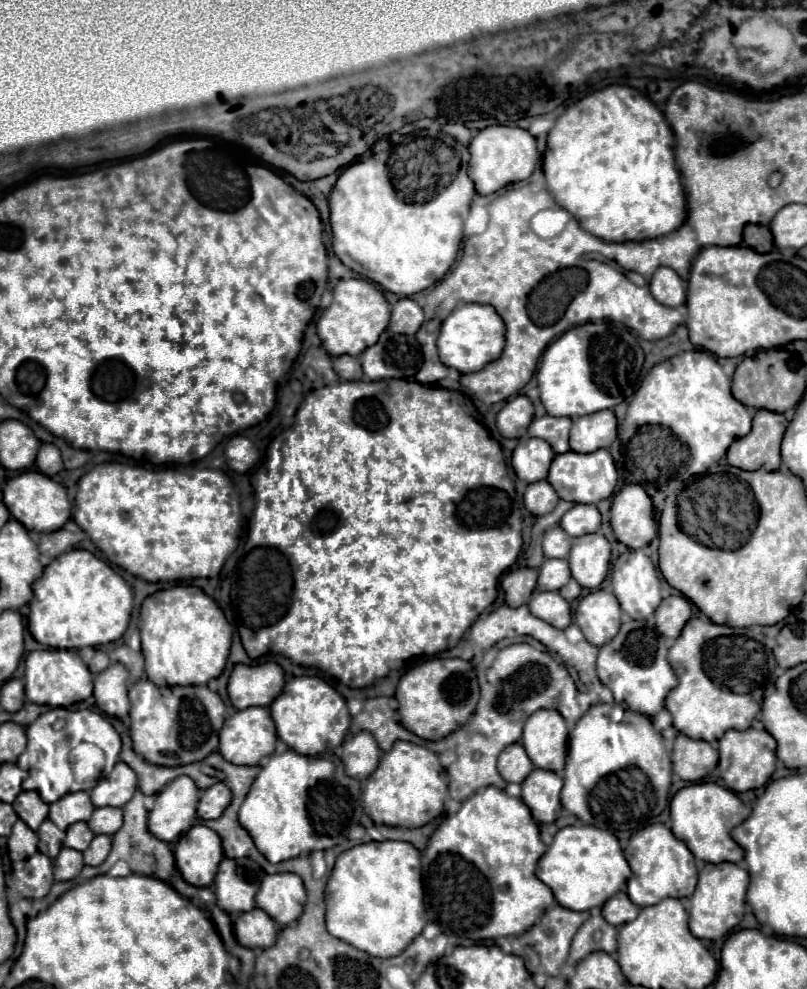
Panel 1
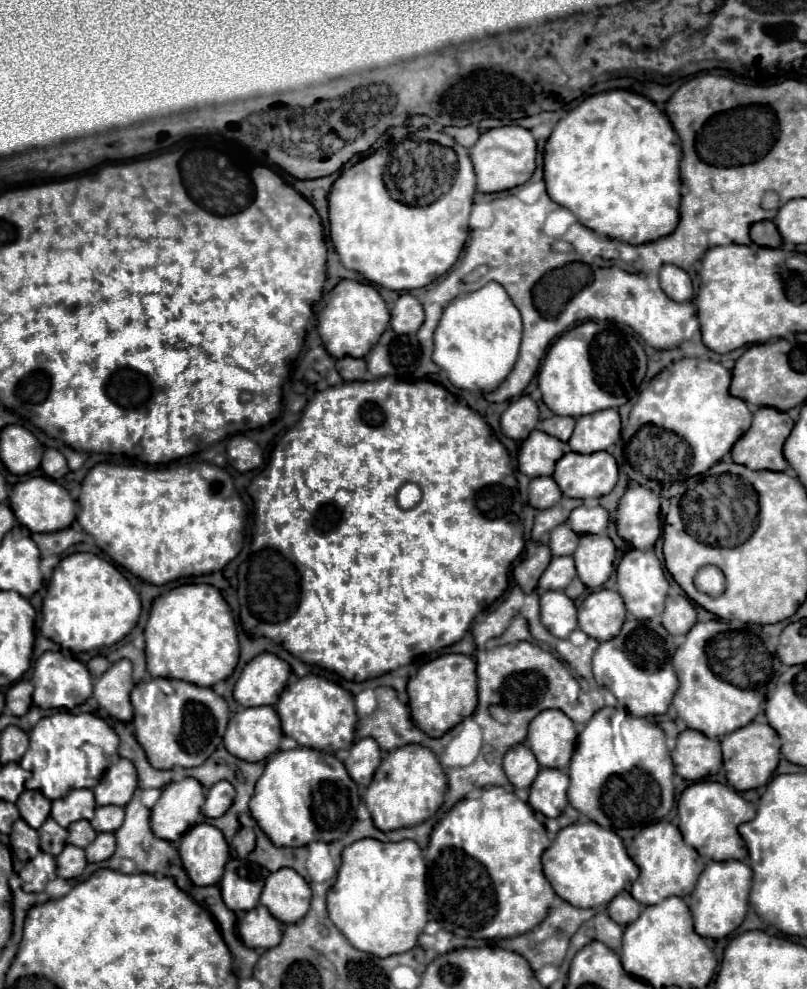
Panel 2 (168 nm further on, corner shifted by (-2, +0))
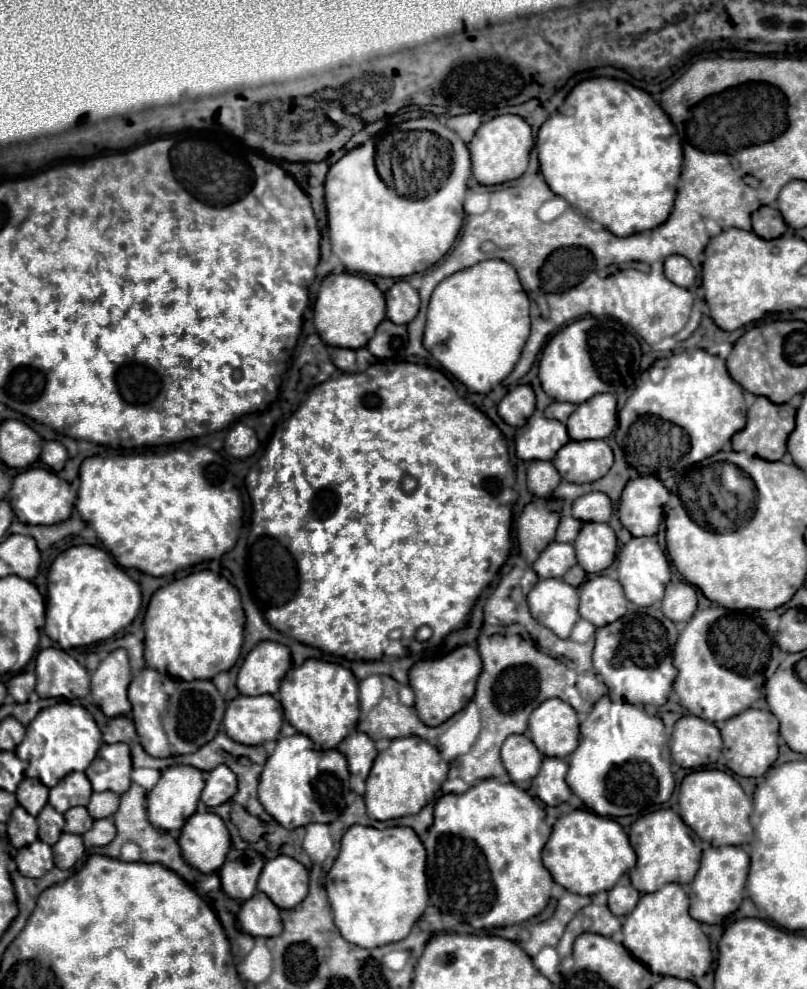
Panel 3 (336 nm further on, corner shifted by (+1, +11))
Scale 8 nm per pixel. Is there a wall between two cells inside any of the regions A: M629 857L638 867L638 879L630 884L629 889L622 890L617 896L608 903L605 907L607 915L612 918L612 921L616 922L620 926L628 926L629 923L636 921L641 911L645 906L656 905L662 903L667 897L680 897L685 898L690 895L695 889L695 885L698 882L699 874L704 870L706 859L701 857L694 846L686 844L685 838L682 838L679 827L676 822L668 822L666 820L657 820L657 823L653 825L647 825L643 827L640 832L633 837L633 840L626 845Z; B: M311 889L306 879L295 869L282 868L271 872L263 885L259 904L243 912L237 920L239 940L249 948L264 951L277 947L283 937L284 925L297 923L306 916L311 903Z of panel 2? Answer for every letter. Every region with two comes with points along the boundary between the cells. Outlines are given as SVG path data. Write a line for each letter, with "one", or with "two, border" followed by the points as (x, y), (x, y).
A: two, border (629, 889), (628, 891), (631, 895), (644, 906)
B: two, border (259, 904), (263, 904), (283, 925)

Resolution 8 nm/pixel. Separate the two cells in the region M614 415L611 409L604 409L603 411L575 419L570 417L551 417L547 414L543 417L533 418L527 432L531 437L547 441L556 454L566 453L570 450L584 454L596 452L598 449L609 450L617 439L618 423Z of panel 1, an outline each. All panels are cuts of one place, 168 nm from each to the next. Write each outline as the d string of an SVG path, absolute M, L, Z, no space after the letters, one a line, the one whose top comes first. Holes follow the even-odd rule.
M611 409L573 419L569 447L576 453L593 453L611 447L617 439L617 418Z
M543 417L533 418L531 425L527 429L528 435L547 441L556 454L570 451L569 433L573 425L570 417Z

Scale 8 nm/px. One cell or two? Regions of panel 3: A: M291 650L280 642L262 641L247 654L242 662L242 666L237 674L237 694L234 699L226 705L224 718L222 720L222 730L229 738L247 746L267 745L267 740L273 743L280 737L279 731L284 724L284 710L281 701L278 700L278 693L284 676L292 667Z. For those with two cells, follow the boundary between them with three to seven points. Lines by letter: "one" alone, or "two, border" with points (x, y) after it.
A: two, border (237, 694), (258, 695), (260, 693), (270, 693), (276, 696)

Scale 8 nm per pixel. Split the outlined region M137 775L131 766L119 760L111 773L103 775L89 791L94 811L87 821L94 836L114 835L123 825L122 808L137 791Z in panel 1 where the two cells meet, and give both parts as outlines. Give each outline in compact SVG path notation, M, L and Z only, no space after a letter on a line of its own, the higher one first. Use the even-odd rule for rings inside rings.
M119 760L111 773L103 775L89 791L94 808L123 808L137 791L137 775L131 766Z
M110 806L94 808L92 818L87 821L87 824L94 836L114 835L123 825L122 808Z

